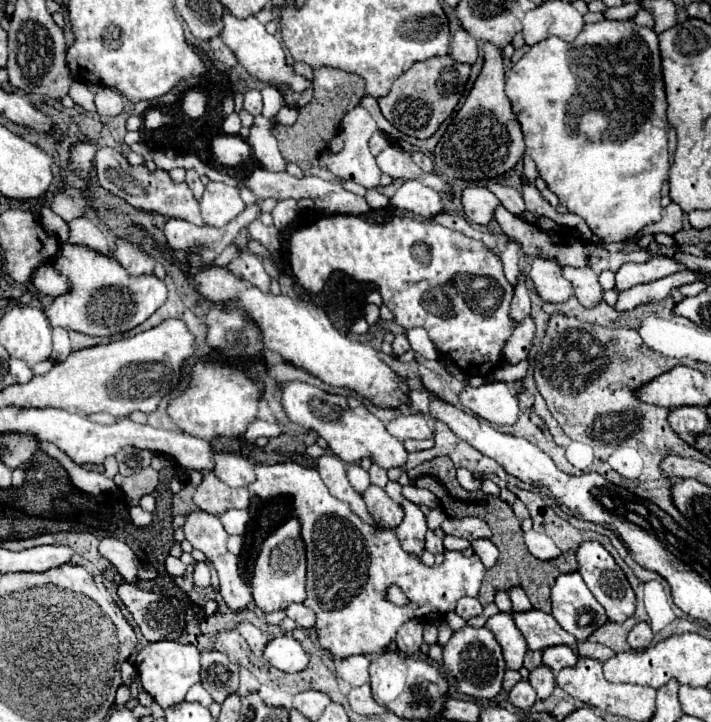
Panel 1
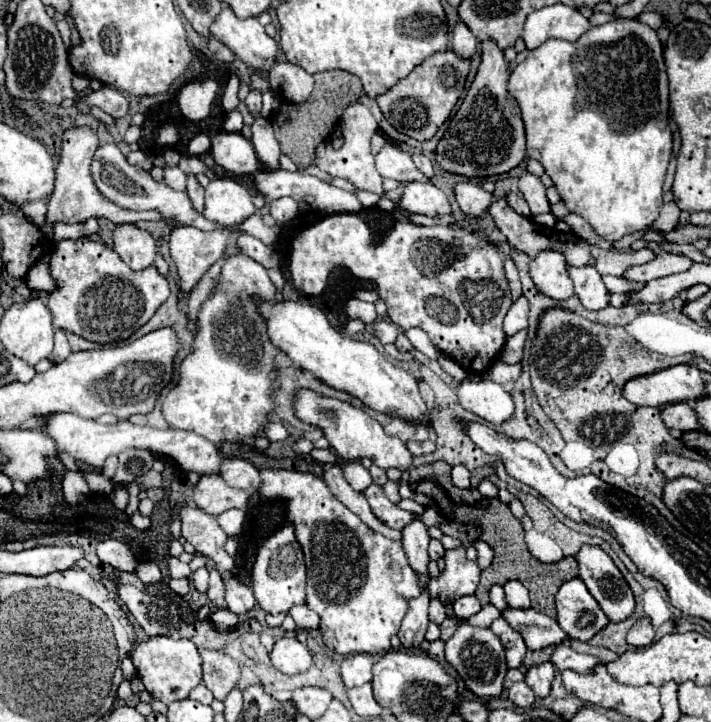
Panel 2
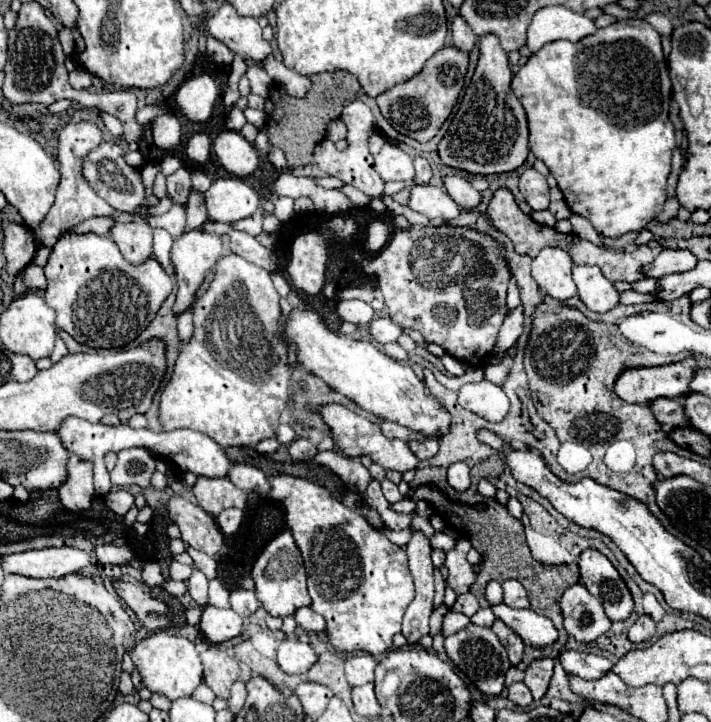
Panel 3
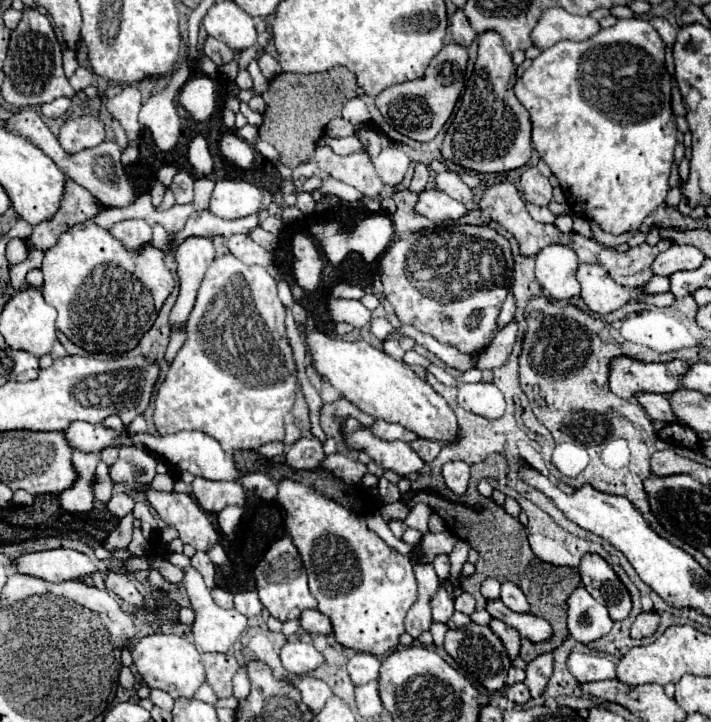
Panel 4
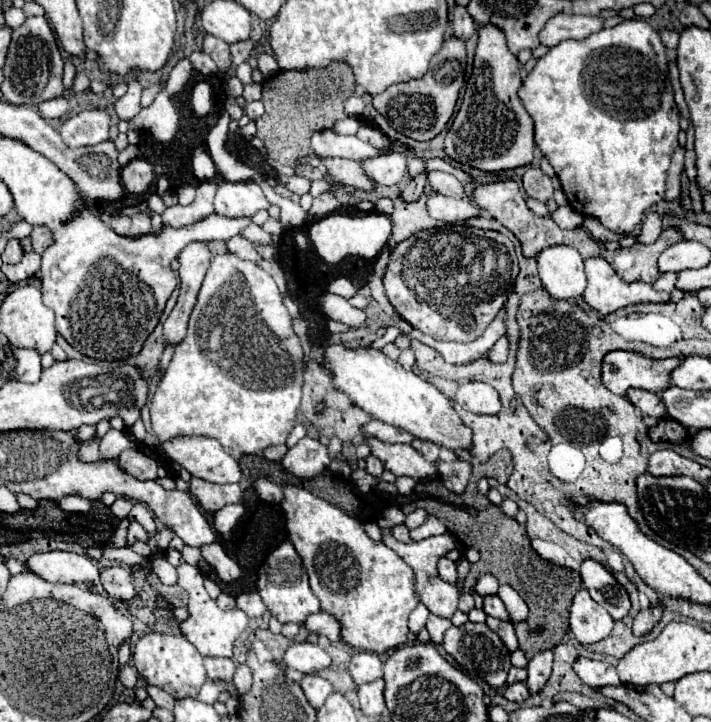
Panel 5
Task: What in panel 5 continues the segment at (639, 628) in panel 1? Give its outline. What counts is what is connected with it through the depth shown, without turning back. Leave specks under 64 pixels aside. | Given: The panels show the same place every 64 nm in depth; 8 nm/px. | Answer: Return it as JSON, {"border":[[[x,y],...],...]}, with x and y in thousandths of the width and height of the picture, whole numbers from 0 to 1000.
{"border":[[[931,837],[914,839],[914,842],[909,842],[909,845],[900,845],[900,848],[895,850],[895,856],[892,856],[892,870],[889,870],[892,881],[903,881],[903,878],[914,875],[914,873],[920,870],[920,864],[928,859],[931,848],[934,848],[934,839],[931,839]]]}

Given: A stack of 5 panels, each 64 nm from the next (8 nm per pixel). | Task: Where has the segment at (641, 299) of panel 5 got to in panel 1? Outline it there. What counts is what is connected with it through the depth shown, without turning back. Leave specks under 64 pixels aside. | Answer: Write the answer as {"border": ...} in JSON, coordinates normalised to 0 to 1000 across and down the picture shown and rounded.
{"border":[[[793,368],[793,385],[805,391],[807,407],[821,427],[835,427],[847,418],[847,396],[841,391],[841,380],[833,371],[805,371]]]}

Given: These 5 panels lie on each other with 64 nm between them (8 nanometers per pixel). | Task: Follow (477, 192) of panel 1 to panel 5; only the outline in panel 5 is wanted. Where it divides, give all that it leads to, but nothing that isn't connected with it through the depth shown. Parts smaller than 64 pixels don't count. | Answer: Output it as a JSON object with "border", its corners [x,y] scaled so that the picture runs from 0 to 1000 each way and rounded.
{"border":[[[602,238],[599,252],[608,260],[608,266],[616,266],[616,269],[624,269],[624,271],[633,271],[633,274],[650,274],[653,271],[650,255],[636,241]]]}

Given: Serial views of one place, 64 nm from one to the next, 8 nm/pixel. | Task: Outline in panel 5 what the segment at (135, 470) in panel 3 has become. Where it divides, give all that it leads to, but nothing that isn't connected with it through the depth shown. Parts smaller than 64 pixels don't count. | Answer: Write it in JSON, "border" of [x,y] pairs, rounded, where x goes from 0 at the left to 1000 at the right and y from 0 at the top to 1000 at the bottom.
{"border":[[[188,620],[174,623],[169,629],[166,640],[169,640],[169,648],[174,648],[177,654],[183,654],[186,659],[191,659],[197,665],[217,665],[219,662],[222,640],[197,623],[188,623]]]}

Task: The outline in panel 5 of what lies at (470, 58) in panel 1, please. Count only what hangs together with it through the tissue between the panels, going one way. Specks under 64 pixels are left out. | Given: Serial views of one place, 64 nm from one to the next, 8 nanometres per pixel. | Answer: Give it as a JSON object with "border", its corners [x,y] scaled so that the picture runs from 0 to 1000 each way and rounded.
{"border":[[[641,8],[636,19],[636,39],[639,39],[639,50],[647,55],[658,55],[669,44],[669,30],[658,19],[655,8]]]}

